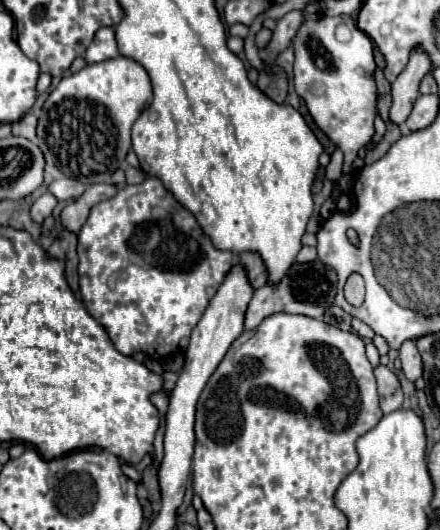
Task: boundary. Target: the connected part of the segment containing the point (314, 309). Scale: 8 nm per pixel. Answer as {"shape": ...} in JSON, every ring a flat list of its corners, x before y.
{"shape":[[319,260,305,262,305,264,295,262,279,284,265,284,259,290,255,290,253,300,247,308,245,330,253,330,263,318,277,314,277,312,323,318,325,310,335,302,335,296,337,296,337,272,331,266,327,266]]}

